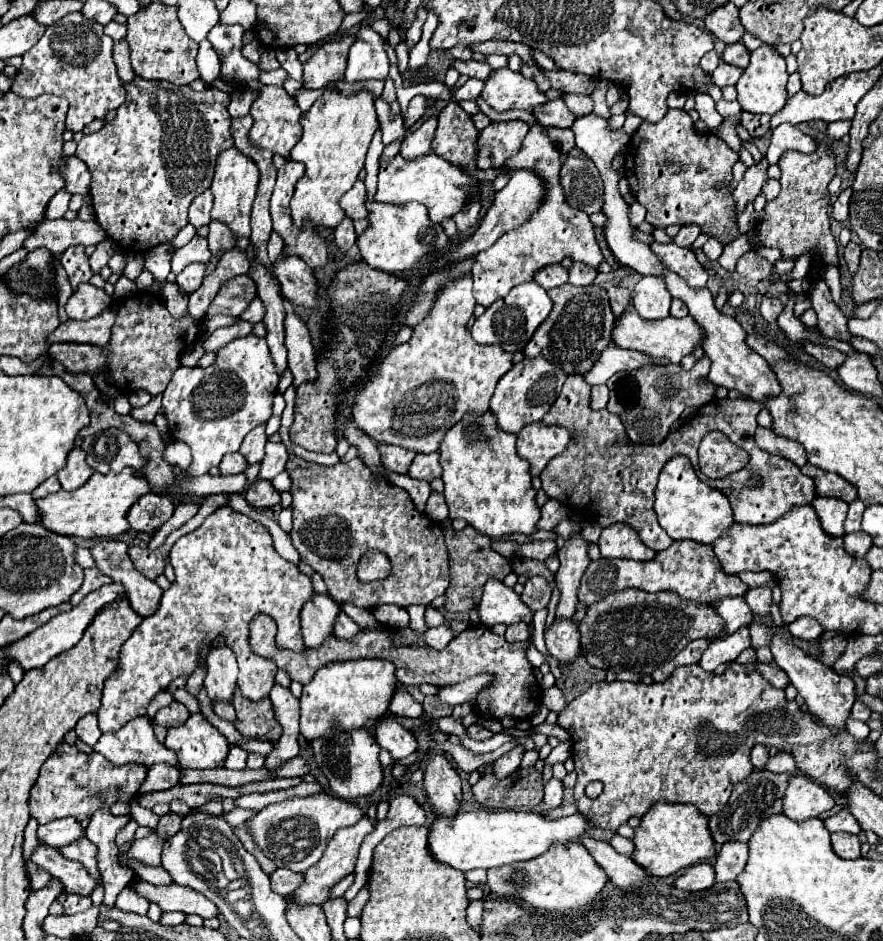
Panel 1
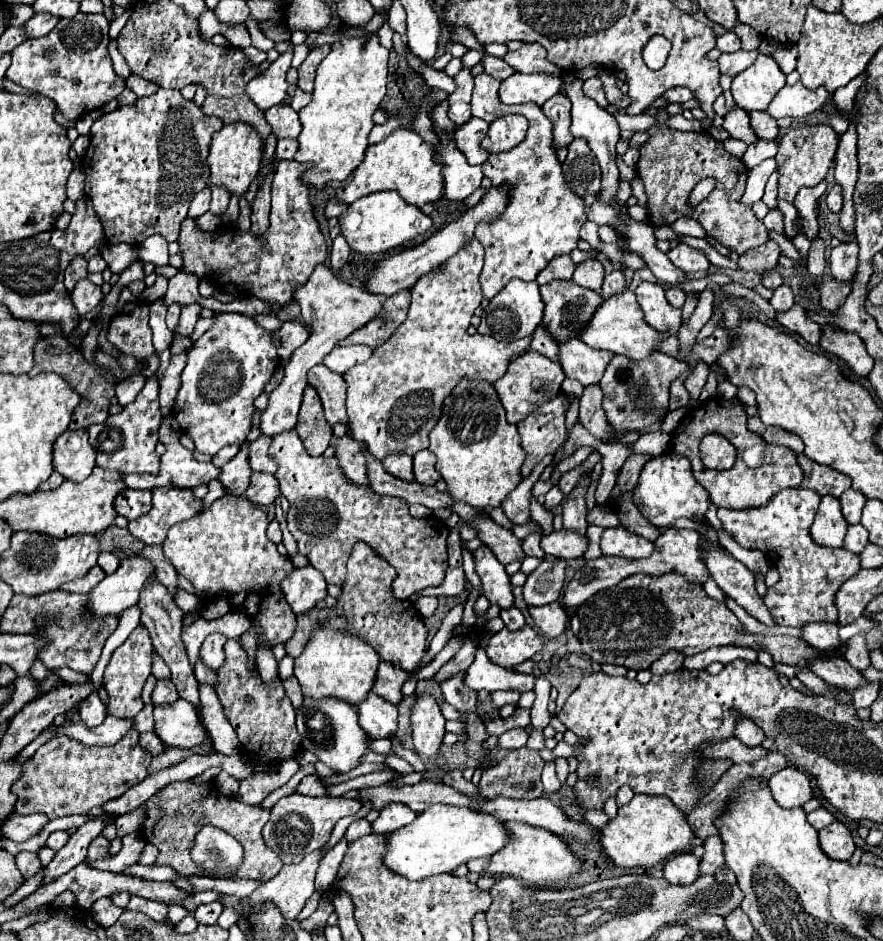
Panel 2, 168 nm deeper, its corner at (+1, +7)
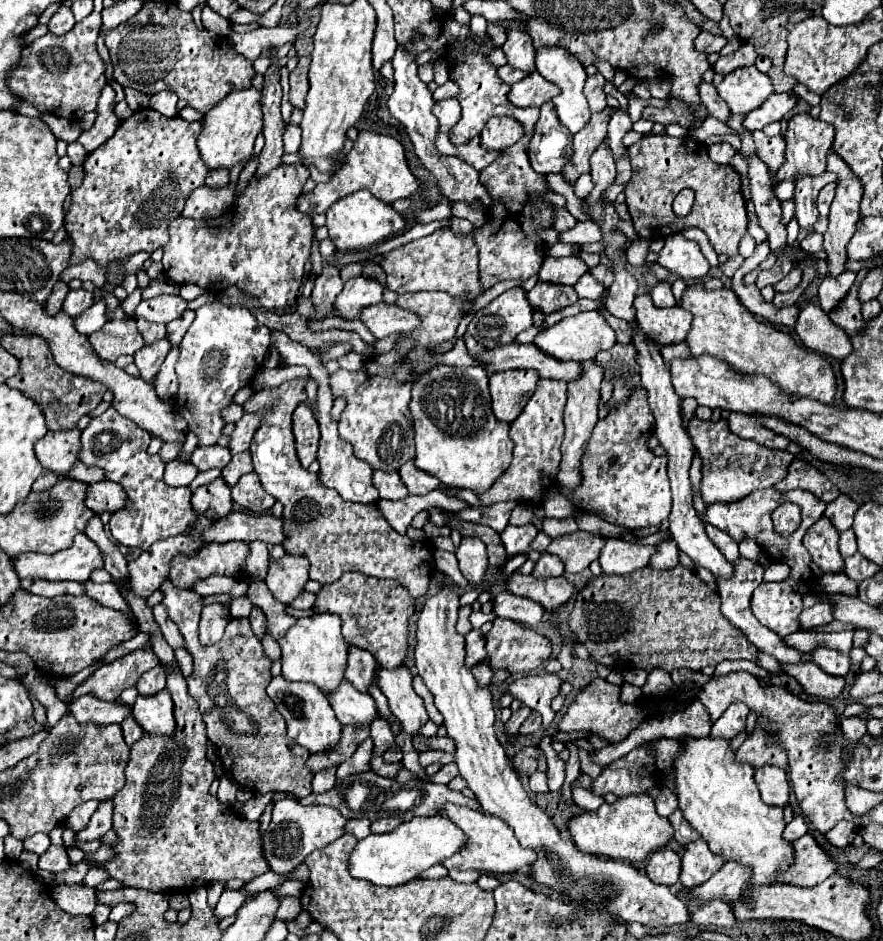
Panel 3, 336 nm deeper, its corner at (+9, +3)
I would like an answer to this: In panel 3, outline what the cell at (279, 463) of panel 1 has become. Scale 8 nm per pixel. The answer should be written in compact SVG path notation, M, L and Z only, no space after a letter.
M238 453L238 455L232 455L232 461L222 469L222 479L226 481L228 487L234 487L236 481L246 475L248 471L252 471L252 457L250 453Z

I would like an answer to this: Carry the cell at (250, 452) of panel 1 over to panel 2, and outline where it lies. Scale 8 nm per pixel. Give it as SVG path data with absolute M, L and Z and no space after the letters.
M250 441L240 445L238 455L226 467L222 467L222 477L218 477L224 483L224 487L228 487L234 495L244 495L246 485L250 483L252 469L248 455L250 455Z

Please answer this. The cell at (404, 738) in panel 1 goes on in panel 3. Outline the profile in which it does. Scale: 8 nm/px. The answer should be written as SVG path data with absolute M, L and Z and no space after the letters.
M346 679L326 697L342 725L348 725L348 723L366 725L376 719L374 699L368 693L354 689L354 685L350 685L350 681Z

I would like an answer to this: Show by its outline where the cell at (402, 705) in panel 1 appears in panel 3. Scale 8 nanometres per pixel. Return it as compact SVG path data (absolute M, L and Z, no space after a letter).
M348 645L348 661L344 677L358 689L366 691L370 683L374 683L374 673L378 671L378 663L374 661L372 653L366 653L360 647Z

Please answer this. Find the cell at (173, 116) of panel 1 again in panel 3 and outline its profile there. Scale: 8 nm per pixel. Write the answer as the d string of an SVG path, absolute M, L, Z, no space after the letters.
M138 109L132 117L120 123L114 137L88 155L84 161L86 179L70 193L72 203L64 219L64 229L72 243L72 255L68 265L92 259L100 267L108 267L112 261L126 263L138 251L156 251L168 241L168 225L174 221L190 193L204 185L208 173L206 163L200 157L196 139L202 131L202 123L188 123L182 117L164 117L154 109Z

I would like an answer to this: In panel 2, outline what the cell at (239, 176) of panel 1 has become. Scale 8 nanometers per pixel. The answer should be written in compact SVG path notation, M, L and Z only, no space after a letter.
M224 125L218 133L214 133L210 145L208 155L210 183L224 187L234 197L242 197L258 173L260 161L262 161L262 141L258 141L258 133L254 133L250 125Z

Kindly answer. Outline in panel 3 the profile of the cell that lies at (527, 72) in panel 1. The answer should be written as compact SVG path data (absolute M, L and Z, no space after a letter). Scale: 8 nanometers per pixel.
M514 27L508 31L508 39L506 43L502 45L506 57L508 57L508 63L514 67L514 69L522 69L526 73L534 73L534 45L532 45L532 39L530 35L520 29L520 27Z

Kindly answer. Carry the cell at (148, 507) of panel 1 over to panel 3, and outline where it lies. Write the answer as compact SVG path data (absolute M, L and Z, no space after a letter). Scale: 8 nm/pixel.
M98 481L90 483L86 489L86 499L84 499L88 509L94 509L94 513L104 513L104 511L118 511L126 503L126 493L122 493L120 485L114 485L112 481Z

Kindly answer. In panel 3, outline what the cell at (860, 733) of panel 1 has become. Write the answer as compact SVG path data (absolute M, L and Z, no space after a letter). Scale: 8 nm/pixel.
M758 653L760 657L760 663L758 663L758 667L762 667L762 669L766 669L766 671L770 671L770 673L782 673L780 671L780 663L774 659L774 657L770 657L770 655L766 655L766 653Z

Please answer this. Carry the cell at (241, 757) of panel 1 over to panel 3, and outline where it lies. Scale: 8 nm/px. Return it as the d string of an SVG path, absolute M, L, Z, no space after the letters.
M86 801L86 803L78 805L78 807L70 813L70 817L66 819L64 827L70 827L74 833L82 831L82 829L86 827L86 823L90 821L90 815L94 813L94 807L98 807L98 801Z

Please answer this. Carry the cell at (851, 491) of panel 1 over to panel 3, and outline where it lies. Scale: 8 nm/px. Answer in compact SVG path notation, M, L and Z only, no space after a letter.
M794 459L788 467L786 479L776 483L774 487L778 491L804 489L804 491L810 491L816 497L820 497L824 503L830 503L840 495L838 487L824 473L820 473L814 465L810 465L808 461L802 461L802 459Z

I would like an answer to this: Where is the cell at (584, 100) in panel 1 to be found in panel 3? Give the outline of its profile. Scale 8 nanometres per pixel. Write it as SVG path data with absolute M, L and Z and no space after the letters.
M596 71L594 75L588 75L584 85L584 95L592 113L600 112L607 107L606 94L604 93L604 77Z

